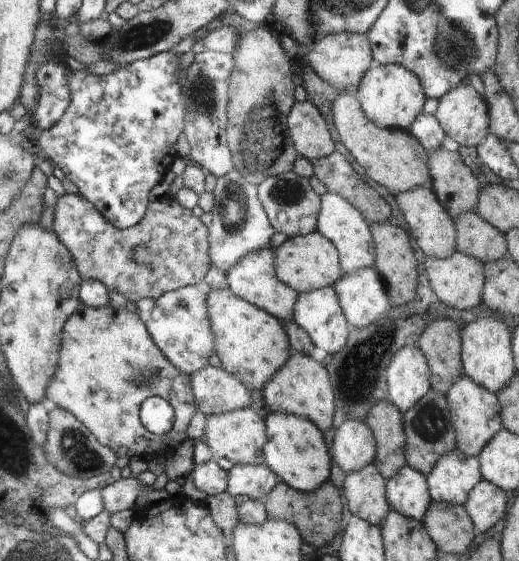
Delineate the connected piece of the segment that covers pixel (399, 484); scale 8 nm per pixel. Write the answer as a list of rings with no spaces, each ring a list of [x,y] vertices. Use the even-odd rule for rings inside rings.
[[[405,465],[395,476],[386,480],[386,499],[395,512],[422,520],[431,503],[426,477]]]

